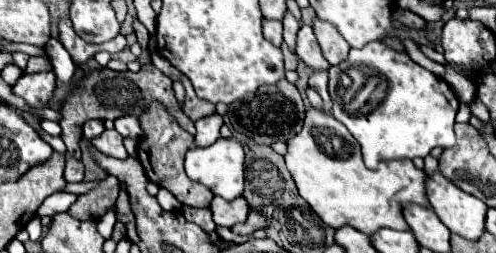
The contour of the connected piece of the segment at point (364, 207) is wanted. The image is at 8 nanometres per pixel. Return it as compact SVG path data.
M311 107L305 113L303 129L287 141L287 153L283 157L299 195L311 205L319 219L333 229L351 225L365 235L373 235L381 227L409 231L401 213L401 203L429 203L425 197L425 171L417 169L411 161L399 159L381 161L375 171L367 169L357 141L353 141L345 125L327 109Z

